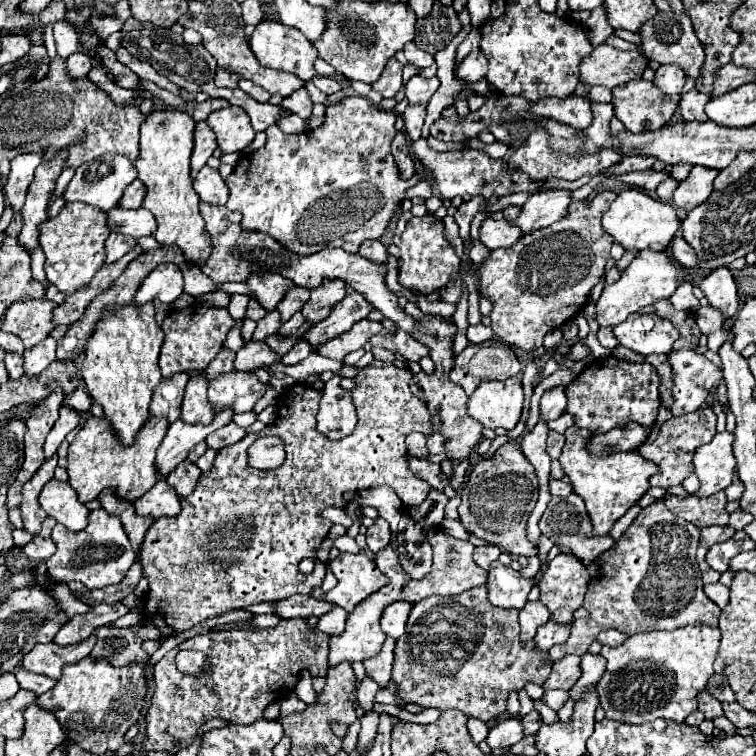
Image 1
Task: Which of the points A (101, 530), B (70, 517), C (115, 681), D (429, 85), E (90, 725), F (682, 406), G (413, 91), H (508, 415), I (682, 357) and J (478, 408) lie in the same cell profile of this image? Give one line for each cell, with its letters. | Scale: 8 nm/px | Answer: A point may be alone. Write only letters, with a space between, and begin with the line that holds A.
A
B
C E
D G
F I
H J

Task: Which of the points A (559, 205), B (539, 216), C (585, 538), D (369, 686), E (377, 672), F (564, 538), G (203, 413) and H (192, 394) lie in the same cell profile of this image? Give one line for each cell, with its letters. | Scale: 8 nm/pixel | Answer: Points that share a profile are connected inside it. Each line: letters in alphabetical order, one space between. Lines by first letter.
A B
C F
D
E
G H

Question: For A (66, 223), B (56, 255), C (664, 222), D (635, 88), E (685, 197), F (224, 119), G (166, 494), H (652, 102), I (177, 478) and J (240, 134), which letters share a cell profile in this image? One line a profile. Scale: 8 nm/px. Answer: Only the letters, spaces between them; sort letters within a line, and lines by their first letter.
A B
C
D H
E
F J
G
I

